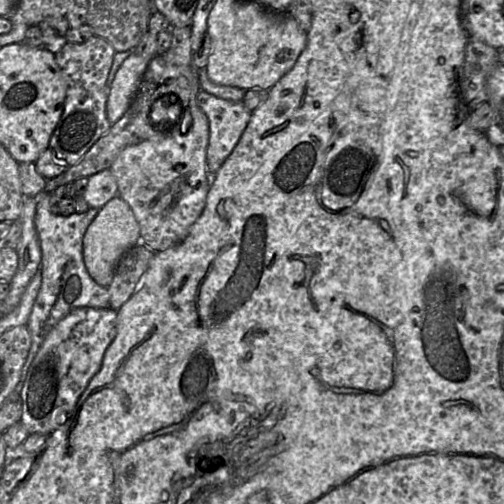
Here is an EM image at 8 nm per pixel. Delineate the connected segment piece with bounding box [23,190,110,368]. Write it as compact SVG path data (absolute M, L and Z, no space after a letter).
M42 191L36 198L35 228L41 248L41 287L34 301L27 327L31 334L31 347L23 367L29 368L39 351L47 334L67 316L72 310L80 307L110 308L108 288L97 284L89 275L83 260L83 238L88 226L97 216L99 210L89 208L83 213L73 213L69 216L53 214L51 204L54 203L53 193Z

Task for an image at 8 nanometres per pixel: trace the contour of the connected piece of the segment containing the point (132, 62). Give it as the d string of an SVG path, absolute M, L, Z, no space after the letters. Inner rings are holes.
M131 54L120 65L112 81L106 102L110 124L117 122L130 106L151 58Z

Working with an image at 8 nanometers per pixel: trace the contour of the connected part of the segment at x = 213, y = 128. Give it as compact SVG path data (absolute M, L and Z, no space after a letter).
M200 89L197 105L208 119L206 168L213 177L235 148L250 120L251 111L242 101L221 99Z

